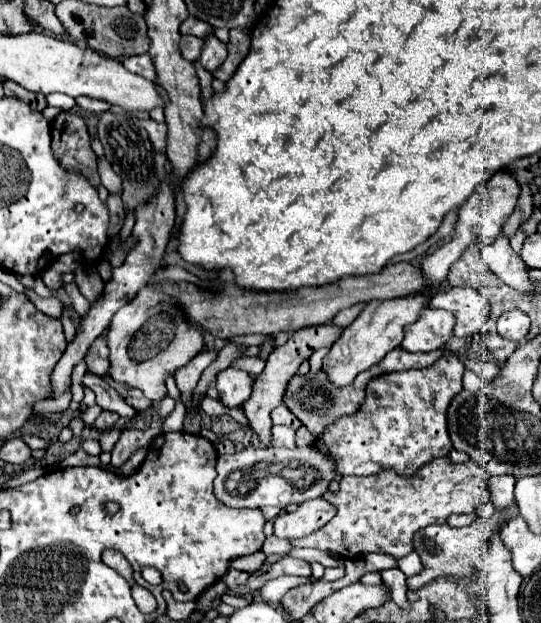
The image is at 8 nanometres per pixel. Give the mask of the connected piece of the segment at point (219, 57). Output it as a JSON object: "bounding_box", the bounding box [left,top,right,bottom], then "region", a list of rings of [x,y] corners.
{"bounding_box":[199,34,227,74],"region":[[[211,34],[211,36],[205,38],[205,48],[203,48],[203,50],[205,50],[205,52],[201,52],[199,62],[201,62],[201,66],[203,66],[207,72],[213,74],[213,72],[225,62],[227,48],[225,48],[223,42],[219,42],[219,40],[215,38],[215,34]]]}

